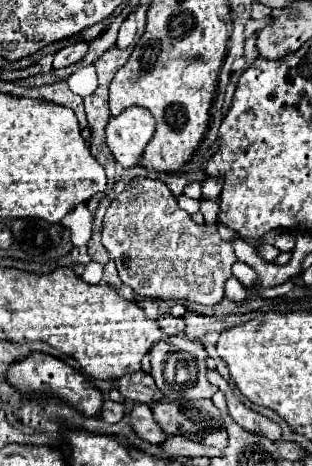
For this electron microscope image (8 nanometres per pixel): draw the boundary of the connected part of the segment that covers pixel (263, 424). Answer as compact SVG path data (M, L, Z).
M208 369L208 381L216 387L220 387L220 391L226 395L226 403L228 403L228 411L232 415L232 419L244 427L246 431L252 431L252 433L262 433L264 437L268 437L270 441L278 441L280 435L282 435L282 429L278 423L274 423L272 419L260 415L260 413L254 413L252 409L248 409L232 391L232 387L222 379L222 375L214 369Z

